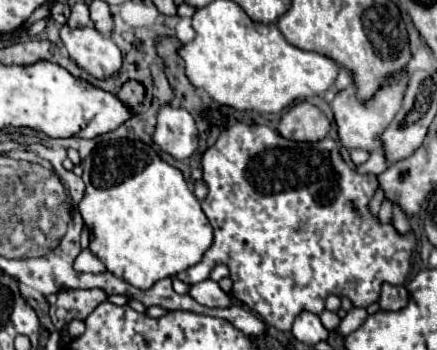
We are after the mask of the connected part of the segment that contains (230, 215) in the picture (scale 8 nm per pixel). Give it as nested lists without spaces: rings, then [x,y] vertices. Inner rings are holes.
[[[236,123],[234,127],[226,129],[220,133],[218,141],[208,147],[202,155],[202,171],[206,169],[206,185],[208,185],[208,195],[206,201],[202,201],[202,211],[206,213],[208,221],[214,227],[214,243],[212,247],[204,253],[202,261],[180,271],[176,277],[180,281],[186,281],[190,285],[200,283],[204,279],[210,277],[210,271],[214,269],[214,265],[226,265],[230,269],[230,279],[232,279],[232,295],[236,301],[246,303],[254,313],[258,313],[268,325],[280,329],[280,331],[290,331],[294,319],[298,313],[302,311],[310,311],[320,315],[324,311],[324,299],[328,295],[338,295],[338,297],[348,297],[352,301],[354,307],[368,307],[370,303],[376,303],[380,297],[380,285],[382,283],[394,283],[394,285],[404,285],[408,271],[410,271],[410,253],[416,245],[414,235],[398,235],[396,229],[392,227],[392,223],[388,225],[380,225],[378,219],[374,215],[370,215],[368,211],[368,201],[372,199],[374,191],[378,189],[378,181],[376,175],[360,175],[354,169],[350,169],[346,165],[346,161],[342,159],[340,151],[338,151],[338,143],[334,139],[322,139],[316,143],[296,143],[296,141],[288,141],[282,135],[278,135],[278,131],[266,127],[266,125],[244,125],[244,123]]]

